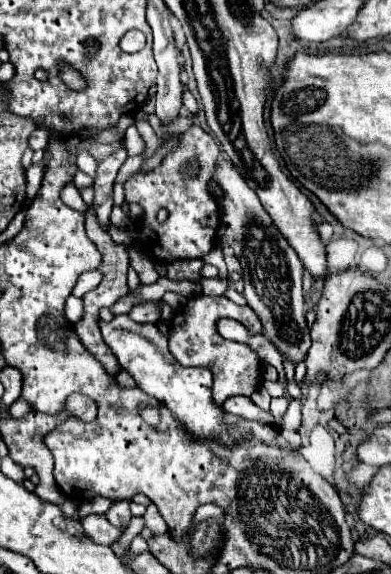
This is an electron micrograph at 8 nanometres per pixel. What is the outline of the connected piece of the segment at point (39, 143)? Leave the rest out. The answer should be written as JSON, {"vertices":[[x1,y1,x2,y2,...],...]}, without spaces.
{"vertices":[[36,127,36,131,30,135,30,147,34,151,46,149,48,141,50,141,50,135,52,135,52,131,48,127]]}

